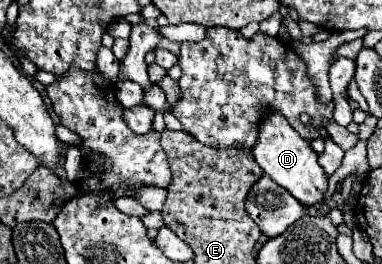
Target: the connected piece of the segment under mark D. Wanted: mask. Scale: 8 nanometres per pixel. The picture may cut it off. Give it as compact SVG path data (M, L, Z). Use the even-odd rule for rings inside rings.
M267 114L261 122L259 142L253 148L255 162L263 168L265 174L271 176L279 186L283 186L297 202L303 206L315 206L323 202L327 192L327 174L317 162L317 154L311 150L309 142L303 142L299 134L289 126L289 122L279 114Z

